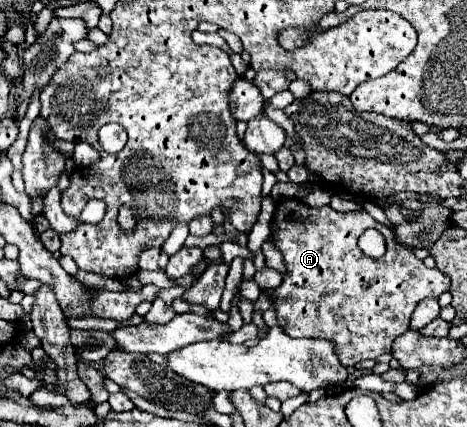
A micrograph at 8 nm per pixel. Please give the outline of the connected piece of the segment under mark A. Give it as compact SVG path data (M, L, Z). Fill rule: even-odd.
M284 199L276 203L272 237L276 247L284 253L284 261L288 265L288 273L284 275L282 285L272 291L272 307L278 313L278 325L290 337L330 341L338 349L336 353L344 367L354 367L364 359L376 359L378 355L390 353L394 339L408 329L416 305L428 297L438 299L444 291L450 289L448 275L444 275L440 269L426 267L422 259L416 259L408 247L394 239L394 233L386 225L376 223L366 211L338 213L332 207L312 209L300 199ZM368 227L378 229L386 237L386 253L380 259L370 259L358 249L358 237Z

